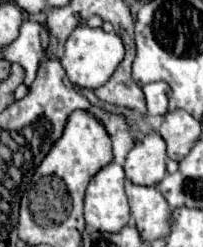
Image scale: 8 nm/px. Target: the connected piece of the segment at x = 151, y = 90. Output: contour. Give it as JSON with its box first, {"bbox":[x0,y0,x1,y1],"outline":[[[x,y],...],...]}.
{"bbox":[143,82,169,114],"outline":[[[151,82],[143,86],[147,110],[149,114],[165,114],[169,106],[169,84],[167,82]]]}

